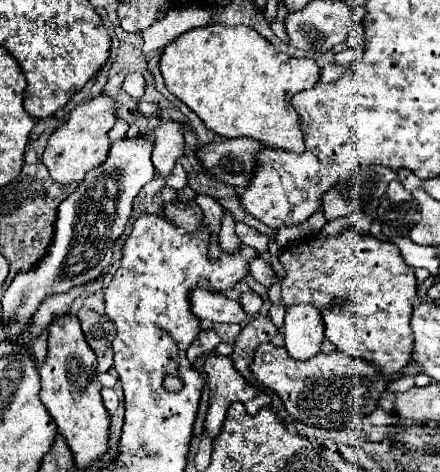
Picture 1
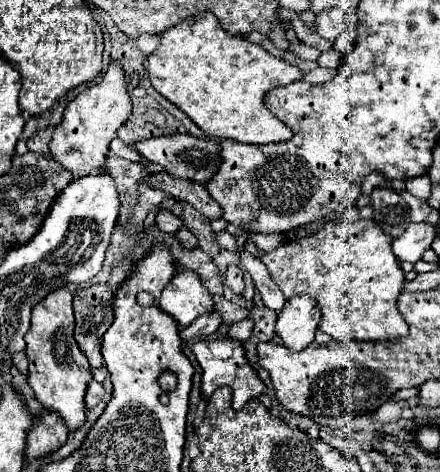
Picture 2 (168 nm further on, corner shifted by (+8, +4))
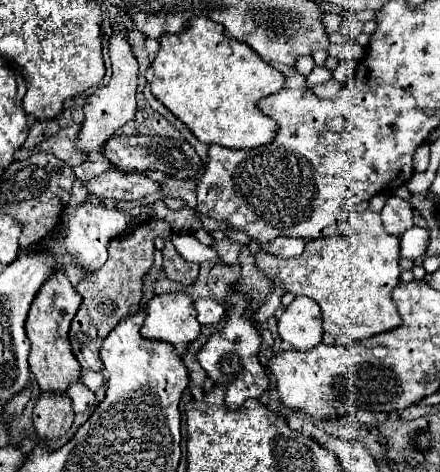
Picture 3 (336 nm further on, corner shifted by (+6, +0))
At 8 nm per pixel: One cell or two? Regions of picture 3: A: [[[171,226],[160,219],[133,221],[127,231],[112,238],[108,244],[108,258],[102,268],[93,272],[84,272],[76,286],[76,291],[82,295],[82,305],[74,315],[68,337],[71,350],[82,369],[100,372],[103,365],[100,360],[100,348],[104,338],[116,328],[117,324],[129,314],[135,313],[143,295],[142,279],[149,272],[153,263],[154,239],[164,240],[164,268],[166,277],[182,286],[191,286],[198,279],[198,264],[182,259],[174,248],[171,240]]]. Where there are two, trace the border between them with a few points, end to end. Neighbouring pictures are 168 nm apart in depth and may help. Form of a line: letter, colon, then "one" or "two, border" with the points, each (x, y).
A: one

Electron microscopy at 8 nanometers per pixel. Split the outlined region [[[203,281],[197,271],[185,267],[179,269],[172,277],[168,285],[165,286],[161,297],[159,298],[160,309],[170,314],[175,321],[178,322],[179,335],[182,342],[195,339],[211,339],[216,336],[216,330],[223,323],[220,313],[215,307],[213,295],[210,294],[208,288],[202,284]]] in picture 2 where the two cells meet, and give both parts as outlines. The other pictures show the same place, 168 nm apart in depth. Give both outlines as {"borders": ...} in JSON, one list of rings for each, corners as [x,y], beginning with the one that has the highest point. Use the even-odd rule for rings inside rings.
{"borders":[[[[185,267],[179,269],[165,286],[159,306],[175,318],[179,329],[190,326],[200,315],[217,311],[213,295],[202,283],[197,271]]],[[[213,311],[212,314],[200,315],[196,318],[190,326],[186,326],[184,329],[179,329],[179,335],[182,342],[188,342],[188,340],[195,339],[211,339],[216,336],[216,330],[220,328],[223,323],[220,313]]]]}

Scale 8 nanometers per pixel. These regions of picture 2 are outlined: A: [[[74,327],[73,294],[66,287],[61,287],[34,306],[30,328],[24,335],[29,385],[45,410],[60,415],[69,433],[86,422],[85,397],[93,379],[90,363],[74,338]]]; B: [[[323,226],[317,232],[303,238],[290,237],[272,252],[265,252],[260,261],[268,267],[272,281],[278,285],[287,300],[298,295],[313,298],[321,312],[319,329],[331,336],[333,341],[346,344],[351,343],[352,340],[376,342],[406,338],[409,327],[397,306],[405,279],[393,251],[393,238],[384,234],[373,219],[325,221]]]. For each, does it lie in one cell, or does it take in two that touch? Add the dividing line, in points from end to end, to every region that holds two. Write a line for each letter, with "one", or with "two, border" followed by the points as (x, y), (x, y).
A: one
B: one

